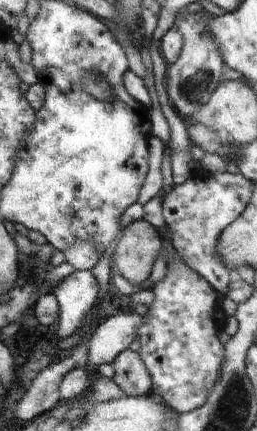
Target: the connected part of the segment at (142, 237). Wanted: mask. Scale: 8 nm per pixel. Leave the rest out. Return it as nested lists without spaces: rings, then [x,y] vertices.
[[[139,219],[127,224],[120,235],[111,258],[113,271],[139,286],[149,278],[155,256],[161,250],[159,234],[152,223]]]

